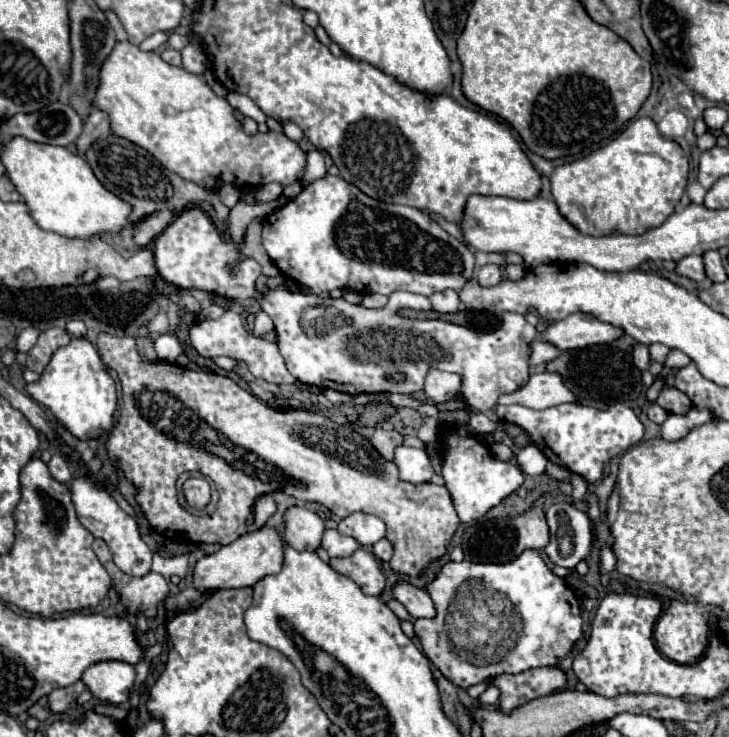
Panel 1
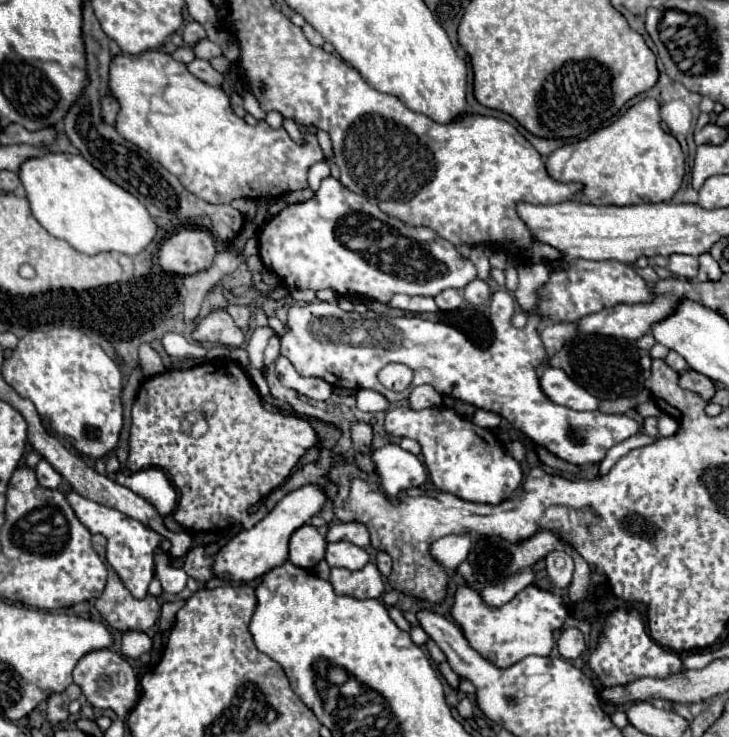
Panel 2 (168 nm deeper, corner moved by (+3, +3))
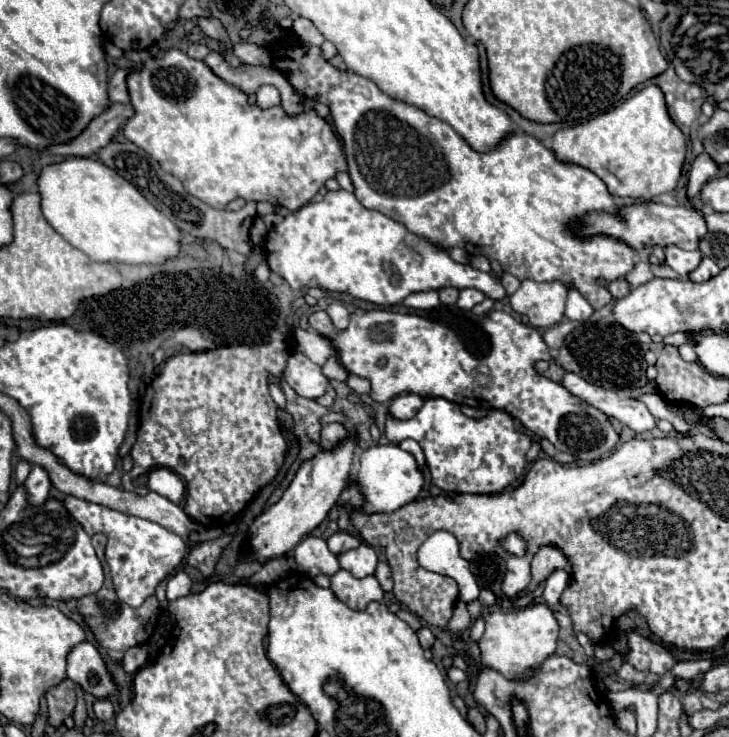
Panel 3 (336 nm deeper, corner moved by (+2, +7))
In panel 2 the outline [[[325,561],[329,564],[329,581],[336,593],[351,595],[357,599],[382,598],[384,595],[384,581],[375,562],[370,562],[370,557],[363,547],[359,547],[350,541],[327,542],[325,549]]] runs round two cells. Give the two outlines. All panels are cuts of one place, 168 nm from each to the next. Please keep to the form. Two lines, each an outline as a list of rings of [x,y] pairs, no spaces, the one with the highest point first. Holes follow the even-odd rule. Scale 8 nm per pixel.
[[[350,541],[327,542],[324,558],[329,568],[339,567],[351,571],[357,571],[370,562],[365,548]]]
[[[367,562],[357,571],[344,568],[330,568],[329,581],[336,593],[351,595],[357,599],[382,598],[384,581],[375,562]]]

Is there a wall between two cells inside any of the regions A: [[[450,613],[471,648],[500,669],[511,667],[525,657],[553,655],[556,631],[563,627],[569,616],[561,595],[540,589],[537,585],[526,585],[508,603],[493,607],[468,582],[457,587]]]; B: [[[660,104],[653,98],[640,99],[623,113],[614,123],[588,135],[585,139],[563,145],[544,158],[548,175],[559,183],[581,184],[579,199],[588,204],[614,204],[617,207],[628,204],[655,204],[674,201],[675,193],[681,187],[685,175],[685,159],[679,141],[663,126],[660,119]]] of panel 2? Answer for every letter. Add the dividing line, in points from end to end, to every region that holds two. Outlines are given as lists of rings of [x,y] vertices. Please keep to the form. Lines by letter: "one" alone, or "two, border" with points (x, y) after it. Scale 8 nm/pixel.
A: one
B: one

